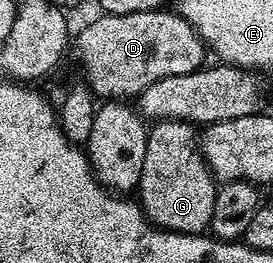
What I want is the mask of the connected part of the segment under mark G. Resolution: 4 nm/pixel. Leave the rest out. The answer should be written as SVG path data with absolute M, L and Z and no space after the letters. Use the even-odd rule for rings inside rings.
M157 121L148 128L137 200L152 225L174 233L210 230L216 188L217 179L203 158L196 126L190 121Z

